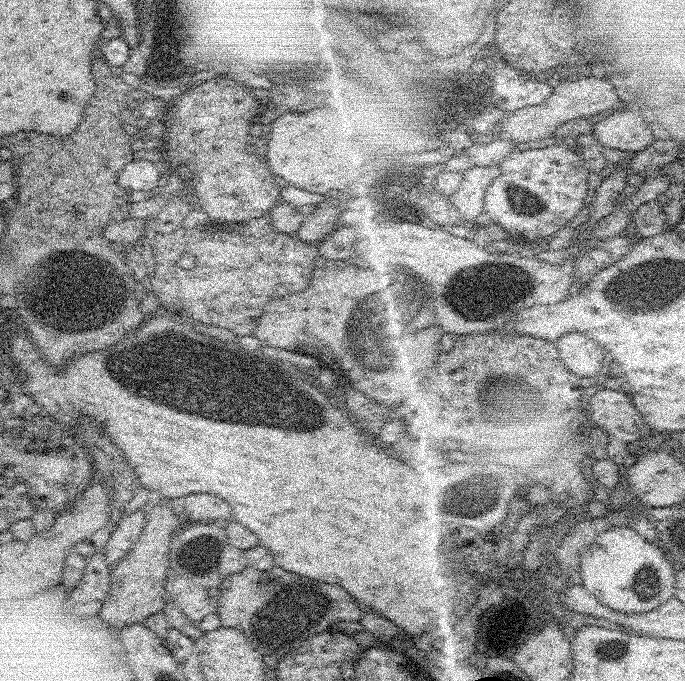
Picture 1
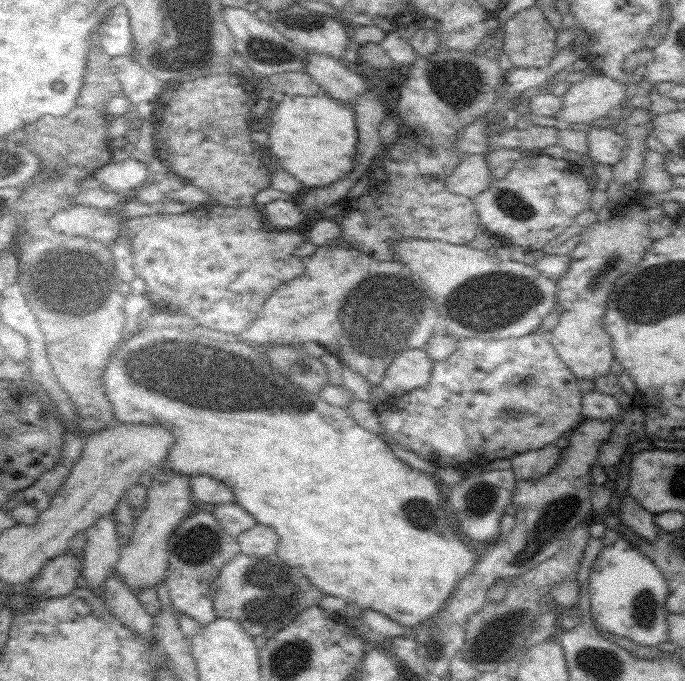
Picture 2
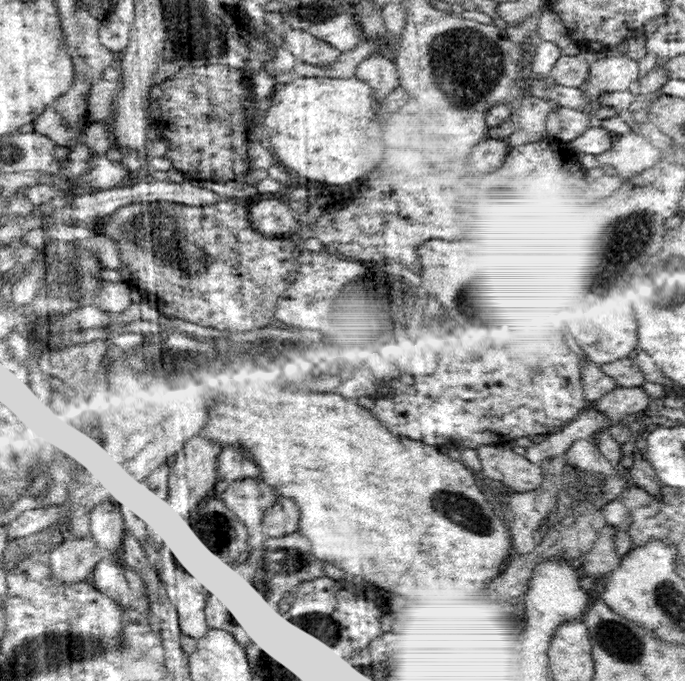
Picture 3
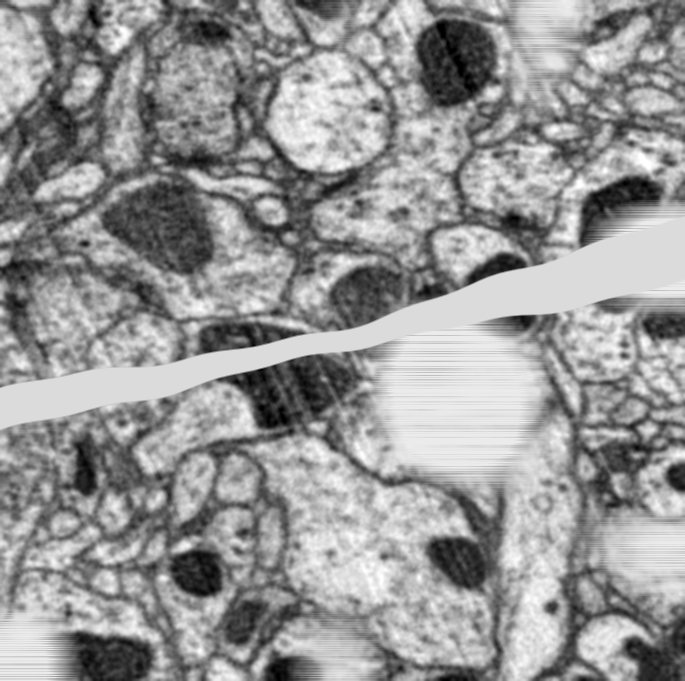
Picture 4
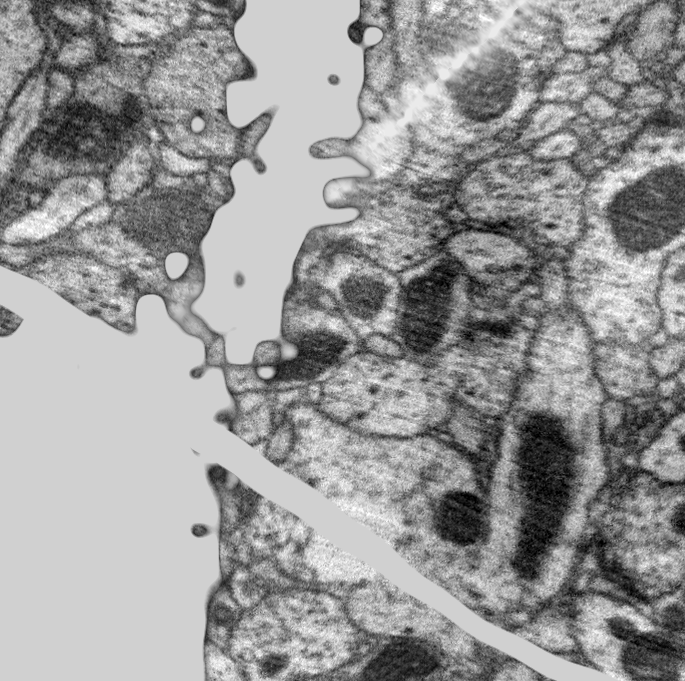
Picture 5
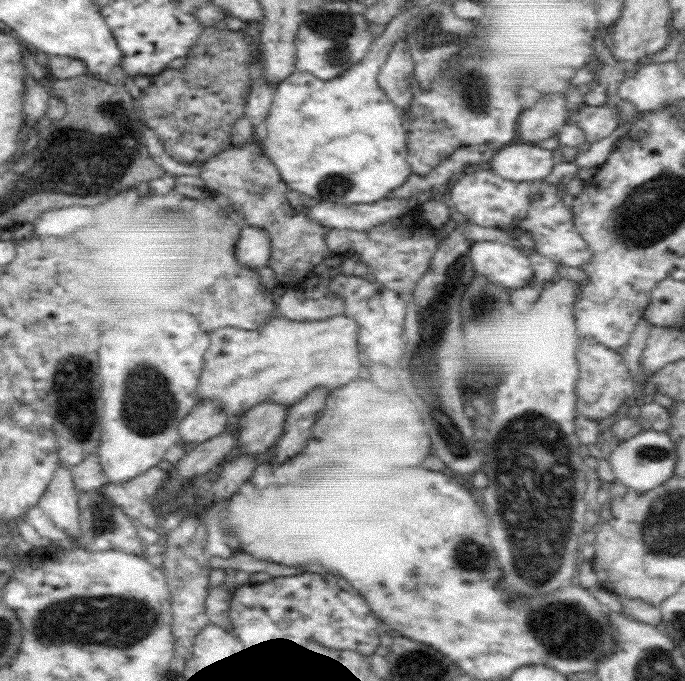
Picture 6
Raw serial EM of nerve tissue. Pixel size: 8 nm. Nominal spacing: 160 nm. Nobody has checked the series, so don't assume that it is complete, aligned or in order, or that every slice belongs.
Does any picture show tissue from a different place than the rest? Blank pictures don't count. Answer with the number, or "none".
none

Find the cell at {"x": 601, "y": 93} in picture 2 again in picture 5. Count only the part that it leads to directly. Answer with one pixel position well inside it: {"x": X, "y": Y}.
{"x": 657, "y": 26}

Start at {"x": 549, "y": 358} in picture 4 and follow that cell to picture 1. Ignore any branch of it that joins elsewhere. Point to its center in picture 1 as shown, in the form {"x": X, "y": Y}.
{"x": 614, "y": 411}

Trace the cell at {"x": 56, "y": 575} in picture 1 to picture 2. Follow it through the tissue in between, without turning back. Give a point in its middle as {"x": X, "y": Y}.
{"x": 111, "y": 462}

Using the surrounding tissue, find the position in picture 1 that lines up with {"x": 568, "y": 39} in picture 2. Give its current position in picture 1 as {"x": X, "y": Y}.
{"x": 566, "y": 29}

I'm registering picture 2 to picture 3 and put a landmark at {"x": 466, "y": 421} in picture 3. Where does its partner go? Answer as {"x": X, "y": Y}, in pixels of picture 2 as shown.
{"x": 448, "y": 436}

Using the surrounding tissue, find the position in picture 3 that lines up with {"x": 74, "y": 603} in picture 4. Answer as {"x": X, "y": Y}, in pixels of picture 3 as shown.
{"x": 70, "y": 586}

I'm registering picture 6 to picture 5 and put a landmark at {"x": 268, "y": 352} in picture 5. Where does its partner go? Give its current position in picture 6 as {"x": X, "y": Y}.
{"x": 260, "y": 379}

